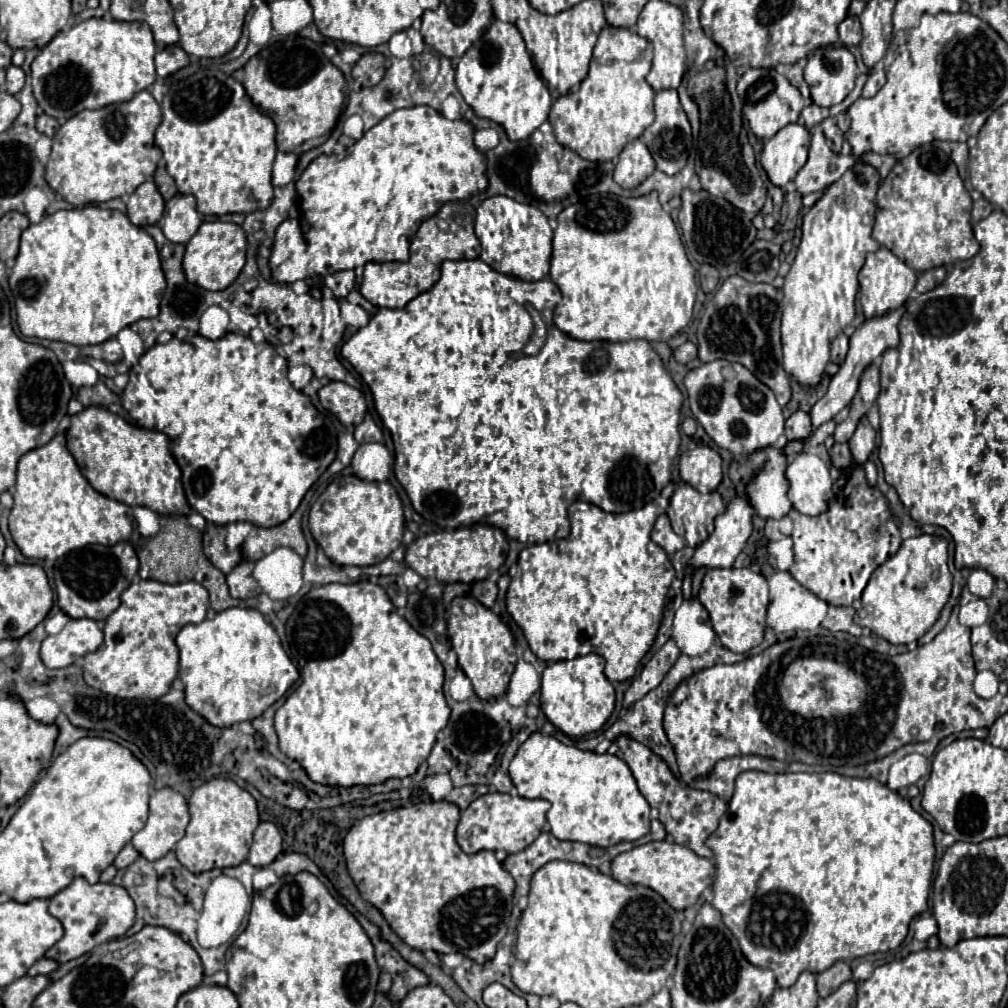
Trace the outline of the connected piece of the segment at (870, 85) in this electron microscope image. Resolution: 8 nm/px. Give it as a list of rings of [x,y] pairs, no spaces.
[[[877,65],[869,73],[869,79],[867,79],[865,87],[863,87],[863,97],[873,97],[883,85],[885,85],[885,71],[883,71],[881,65]]]

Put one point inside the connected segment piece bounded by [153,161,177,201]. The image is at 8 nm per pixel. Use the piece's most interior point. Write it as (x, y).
(163, 180)

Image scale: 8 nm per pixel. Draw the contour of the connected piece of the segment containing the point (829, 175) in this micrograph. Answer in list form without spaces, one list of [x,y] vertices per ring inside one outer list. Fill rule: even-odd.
[[[815,131],[811,137],[809,159],[797,173],[795,187],[801,195],[821,191],[837,181],[856,162],[857,158],[853,155],[833,153],[825,141],[825,135],[821,131]]]

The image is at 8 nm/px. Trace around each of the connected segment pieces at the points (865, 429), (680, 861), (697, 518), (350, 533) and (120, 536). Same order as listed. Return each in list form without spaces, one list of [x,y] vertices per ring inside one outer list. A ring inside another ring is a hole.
[[[863,417],[857,425],[857,431],[853,433],[851,441],[849,441],[849,447],[851,447],[851,453],[853,453],[853,459],[855,463],[865,463],[869,453],[873,451],[875,447],[875,429],[871,427],[871,423],[867,421],[867,417]]]
[[[663,839],[663,841],[651,841],[645,845],[633,847],[631,851],[617,855],[611,865],[611,877],[625,885],[635,883],[635,885],[651,887],[653,891],[661,893],[661,897],[665,897],[665,901],[669,901],[673,909],[683,911],[699,899],[699,895],[707,885],[713,883],[715,865],[713,861],[695,855],[695,851],[691,851],[689,847]]]
[[[683,483],[671,497],[667,515],[671,517],[673,531],[685,537],[686,544],[696,548],[714,530],[714,519],[725,512],[723,499],[717,491],[699,493],[691,485]]]
[[[355,475],[335,477],[309,511],[309,529],[325,555],[339,565],[377,565],[401,545],[403,507],[391,483],[363,481]]]
[[[57,433],[47,445],[19,459],[9,531],[25,557],[59,559],[81,545],[115,545],[117,541],[127,541],[133,531],[133,509],[95,491],[69,453],[65,433]]]

